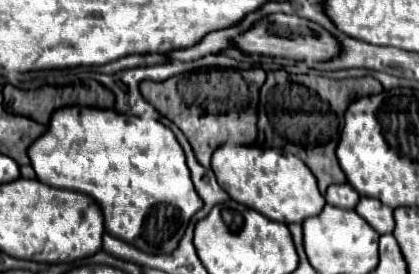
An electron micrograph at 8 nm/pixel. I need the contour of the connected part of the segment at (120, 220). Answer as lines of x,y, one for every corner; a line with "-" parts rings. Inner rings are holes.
58,108
46,132
28,148
28,158
38,180
88,194
102,208
108,234
150,254
174,252
188,220
204,204
190,180
180,142
158,120
132,124
116,110

